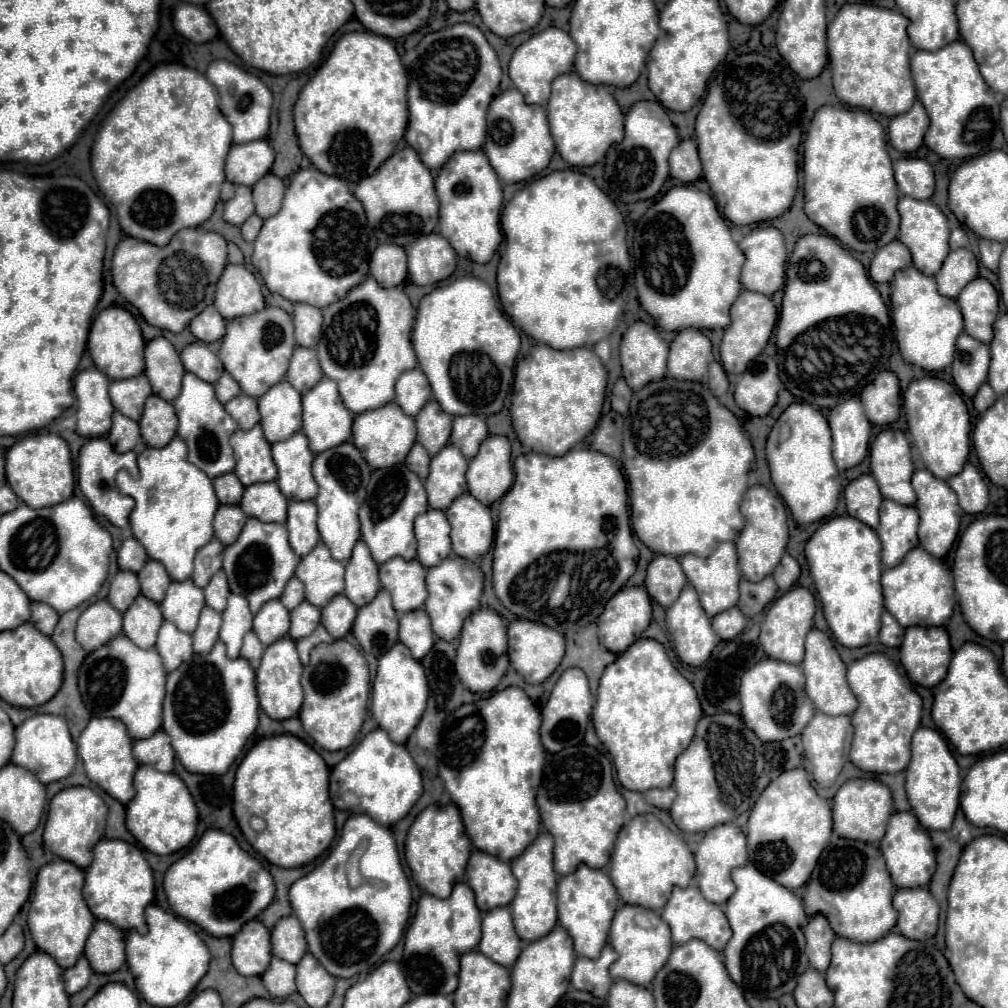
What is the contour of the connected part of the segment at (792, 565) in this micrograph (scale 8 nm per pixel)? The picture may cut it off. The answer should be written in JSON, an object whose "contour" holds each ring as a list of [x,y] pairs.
{"contour":[[[784,553],[784,557],[782,557],[782,561],[780,561],[780,565],[774,569],[774,573],[772,573],[772,577],[774,577],[774,581],[778,583],[778,587],[780,589],[790,589],[794,583],[796,583],[796,579],[798,579],[798,575],[800,575],[800,567],[798,567],[798,563],[796,563],[796,559],[794,557],[790,557],[788,553]]]}

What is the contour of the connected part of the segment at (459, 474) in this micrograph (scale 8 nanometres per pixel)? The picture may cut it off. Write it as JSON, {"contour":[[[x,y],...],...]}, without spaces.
{"contour":[[[446,445],[432,457],[430,475],[424,483],[432,509],[444,511],[458,495],[466,493],[466,467],[468,459],[454,445]]]}

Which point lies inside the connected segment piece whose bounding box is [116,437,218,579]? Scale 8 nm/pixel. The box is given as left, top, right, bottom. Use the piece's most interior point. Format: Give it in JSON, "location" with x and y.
{"location":[175,504]}

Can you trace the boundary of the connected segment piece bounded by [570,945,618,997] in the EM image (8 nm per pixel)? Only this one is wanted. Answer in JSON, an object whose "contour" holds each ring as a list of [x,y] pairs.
{"contour":[[[604,945],[604,949],[602,949],[602,953],[600,953],[598,959],[578,957],[576,963],[574,963],[570,985],[574,989],[588,991],[594,997],[606,997],[608,995],[608,989],[612,985],[608,967],[610,967],[610,963],[616,957],[618,957],[618,953],[610,945]]]}

